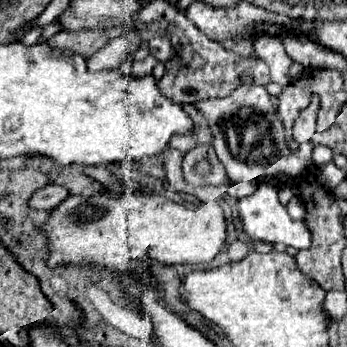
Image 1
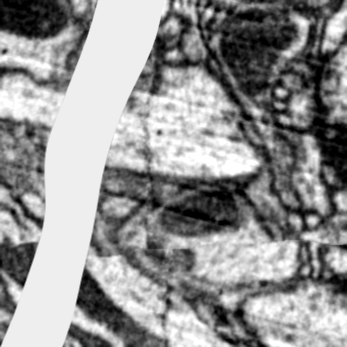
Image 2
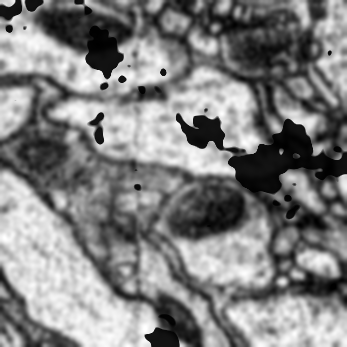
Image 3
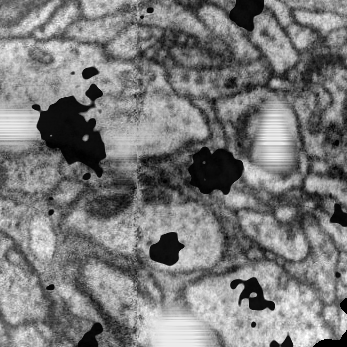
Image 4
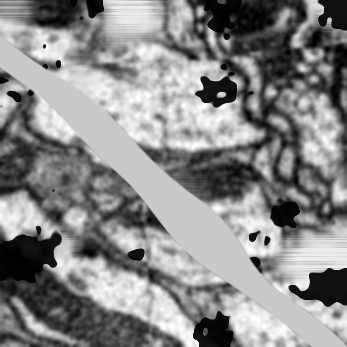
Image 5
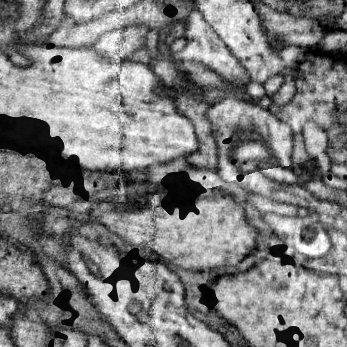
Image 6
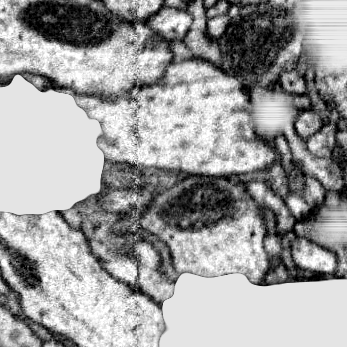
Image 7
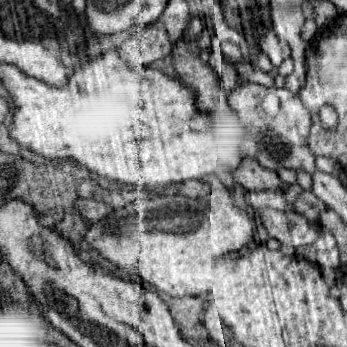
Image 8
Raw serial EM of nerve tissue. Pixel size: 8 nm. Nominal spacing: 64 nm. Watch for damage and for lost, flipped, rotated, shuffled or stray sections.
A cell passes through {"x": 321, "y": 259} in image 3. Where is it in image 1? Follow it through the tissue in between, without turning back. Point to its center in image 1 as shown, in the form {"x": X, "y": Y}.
{"x": 267, "y": 219}

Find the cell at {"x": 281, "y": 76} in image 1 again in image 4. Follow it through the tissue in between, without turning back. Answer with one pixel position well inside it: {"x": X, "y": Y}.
{"x": 263, "y": 30}

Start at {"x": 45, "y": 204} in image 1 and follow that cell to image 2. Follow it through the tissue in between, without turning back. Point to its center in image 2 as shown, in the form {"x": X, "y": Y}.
{"x": 114, "y": 207}

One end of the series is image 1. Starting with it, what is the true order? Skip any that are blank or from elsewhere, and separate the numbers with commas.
1, 4, 6, 8, 5, 2, 7, 3

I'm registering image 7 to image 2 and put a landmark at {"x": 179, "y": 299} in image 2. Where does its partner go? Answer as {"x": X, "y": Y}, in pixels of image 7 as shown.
{"x": 151, "y": 295}

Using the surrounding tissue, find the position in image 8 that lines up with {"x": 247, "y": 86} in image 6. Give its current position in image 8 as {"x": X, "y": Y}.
{"x": 262, "y": 64}

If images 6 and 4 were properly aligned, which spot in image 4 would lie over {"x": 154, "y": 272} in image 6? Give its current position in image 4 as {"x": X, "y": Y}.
{"x": 137, "y": 277}

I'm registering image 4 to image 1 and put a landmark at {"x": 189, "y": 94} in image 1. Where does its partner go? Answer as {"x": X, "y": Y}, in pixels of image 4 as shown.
{"x": 198, "y": 88}

